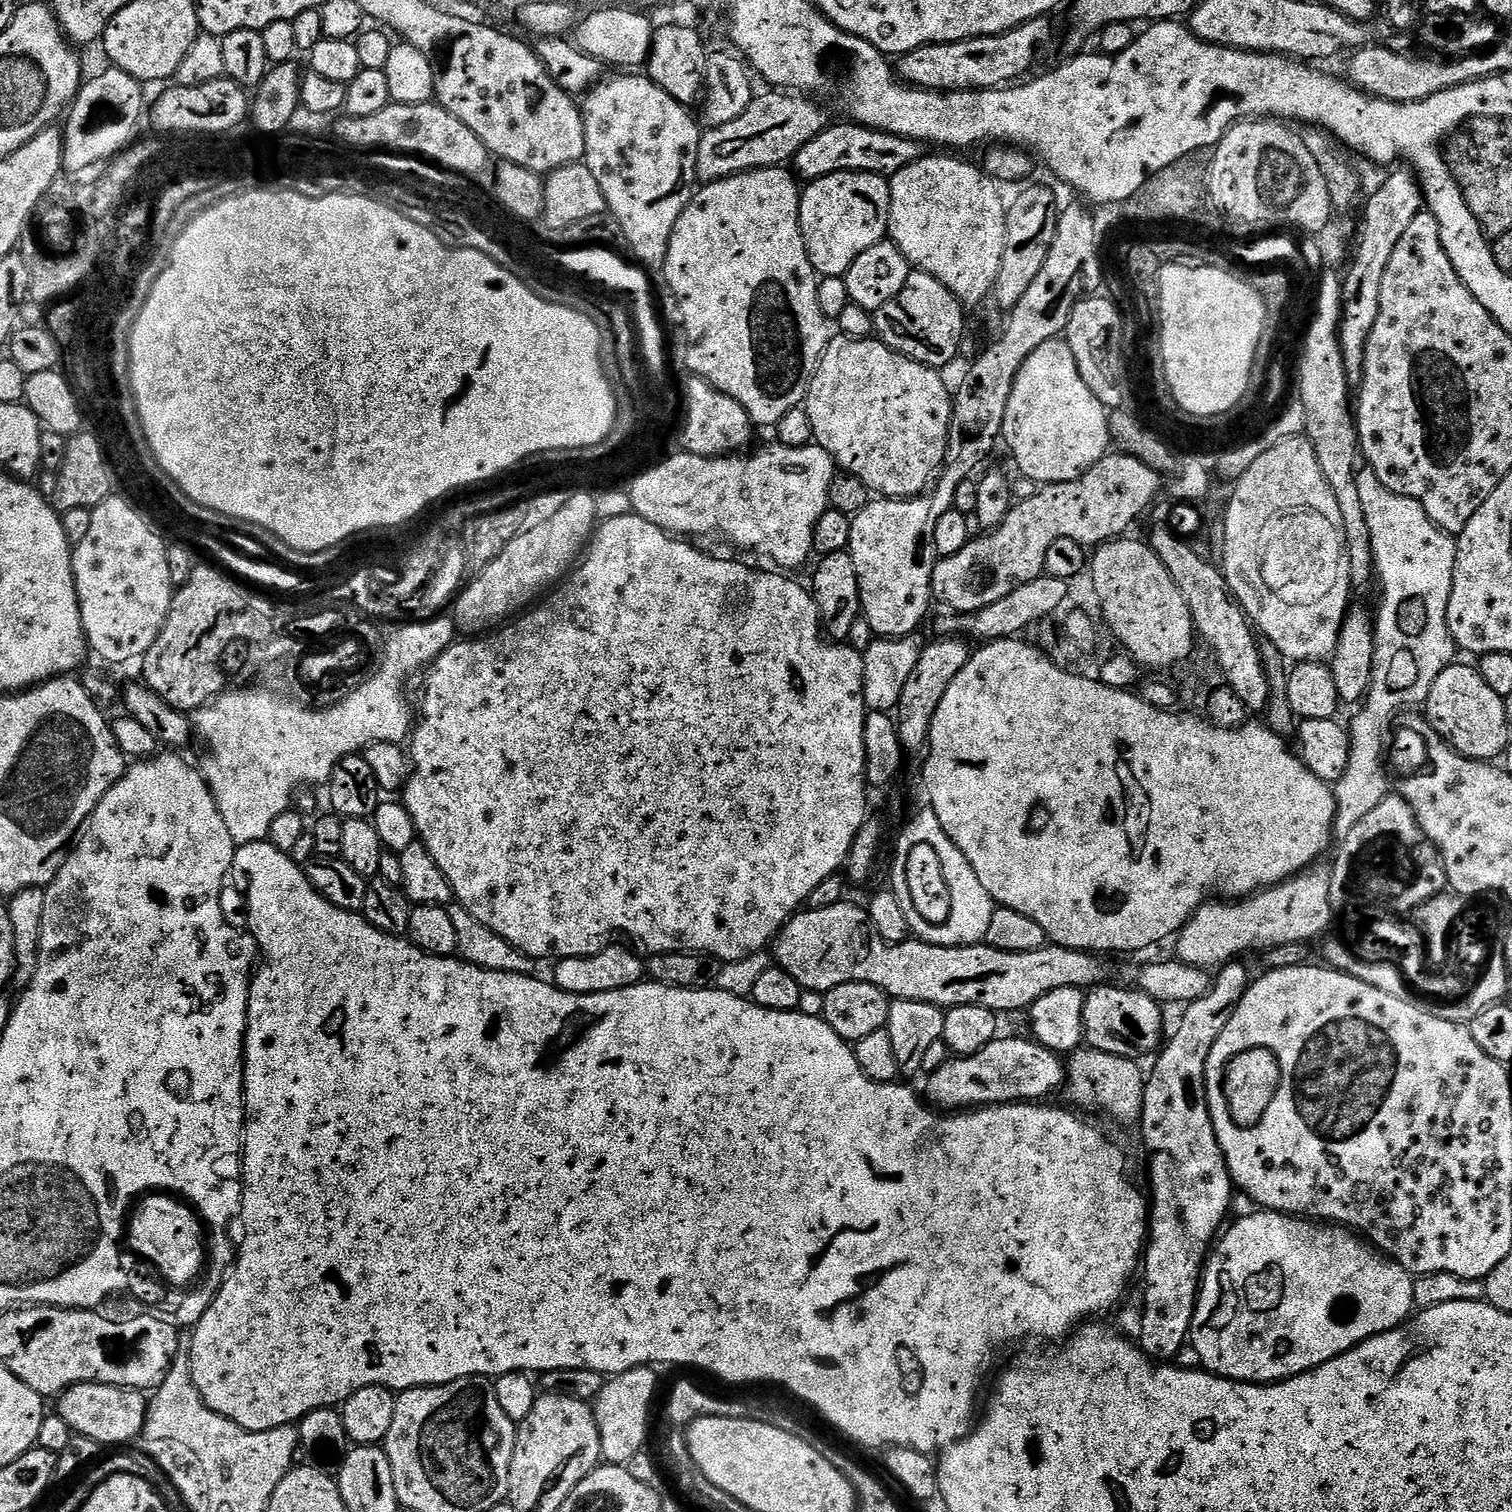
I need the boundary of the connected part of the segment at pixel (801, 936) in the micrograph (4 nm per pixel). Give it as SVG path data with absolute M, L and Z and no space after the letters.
M841 902L834 906L826 906L825 908L808 908L801 910L792 919L776 933L774 941L774 960L782 969L786 970L786 974L790 974L790 978L794 978L794 982L798 982L801 989L810 992L819 992L821 994L834 990L834 986L842 986L850 982L866 982L870 986L878 986L892 1000L909 1000L910 1002L926 1002L933 1004L945 1010L957 1008L958 1006L966 1006L967 1004L981 1004L986 1010L997 1014L1003 1012L1020 1012L1031 1009L1034 1002L1038 1002L1038 998L1042 998L1046 994L1050 994L1050 990L1062 990L1063 988L1078 988L1081 990L1091 990L1105 983L1104 975L1107 974L1108 968L1103 964L1099 955L1090 952L1079 952L1073 948L1062 948L1059 946L1045 946L1038 950L1030 950L1026 954L1010 954L1006 950L994 950L986 943L967 944L961 948L951 948L950 946L938 946L937 944L926 944L919 938L909 938L902 944L886 944L879 939L875 932L872 931L872 924L868 921L867 911L863 907L860 908L856 904L848 904L849 902Z

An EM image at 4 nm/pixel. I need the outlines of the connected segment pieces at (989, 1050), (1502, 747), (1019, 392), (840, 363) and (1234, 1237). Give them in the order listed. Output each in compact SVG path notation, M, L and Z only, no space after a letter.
M997 1038L974 1054L947 1059L927 1077L927 1103L940 1110L971 1110L989 1104L1040 1102L1048 1098L1056 1087L1057 1091L1065 1083L1065 1065L1057 1053L1036 1043L1035 1039L1027 1039Z
M1461 662L1452 663L1434 678L1426 701L1428 725L1461 756L1485 762L1499 761L1499 756L1508 748L1510 725L1506 722L1504 697L1494 694L1479 667Z
M1060 338L1044 342L1023 363L1006 404L1001 437L1025 479L1037 485L1073 481L1109 453L1109 413L1088 390L1074 354Z
M843 334L837 336L837 340L836 337L829 339L816 373L808 384L806 411L815 443L825 448L845 473L856 476L881 497L921 495L930 477L941 467L948 448L953 393L944 385L940 377L943 375L937 369L928 368L887 348L879 338L853 340Z
M1257 1210L1248 1216L1239 1217L1232 1223L1227 1225L1226 1231L1219 1237L1218 1243L1211 1249L1206 1261L1190 1333L1190 1348L1196 1351L1197 1358L1204 1363L1201 1365L1207 1371L1213 1372L1215 1376L1224 1376L1228 1380L1240 1380L1243 1384L1274 1384L1278 1380L1288 1380L1292 1376L1308 1372L1311 1368L1317 1368L1338 1358L1343 1352L1349 1352L1352 1348L1358 1347L1363 1340L1369 1340L1371 1336L1400 1327L1413 1315L1414 1277L1412 1273L1407 1272L1398 1261L1388 1259L1383 1252L1377 1250L1355 1231L1331 1222L1313 1222L1308 1218L1267 1210Z

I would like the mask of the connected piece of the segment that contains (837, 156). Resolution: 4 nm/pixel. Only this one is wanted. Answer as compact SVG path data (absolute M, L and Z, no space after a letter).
M829 123L828 127L822 130L822 134L818 134L818 138L810 138L810 142L806 142L802 150L798 150L794 158L794 172L801 181L811 182L839 172L869 172L890 178L898 170L910 166L926 155L926 145L920 140L879 132L877 128L868 128L864 124L847 123Z

